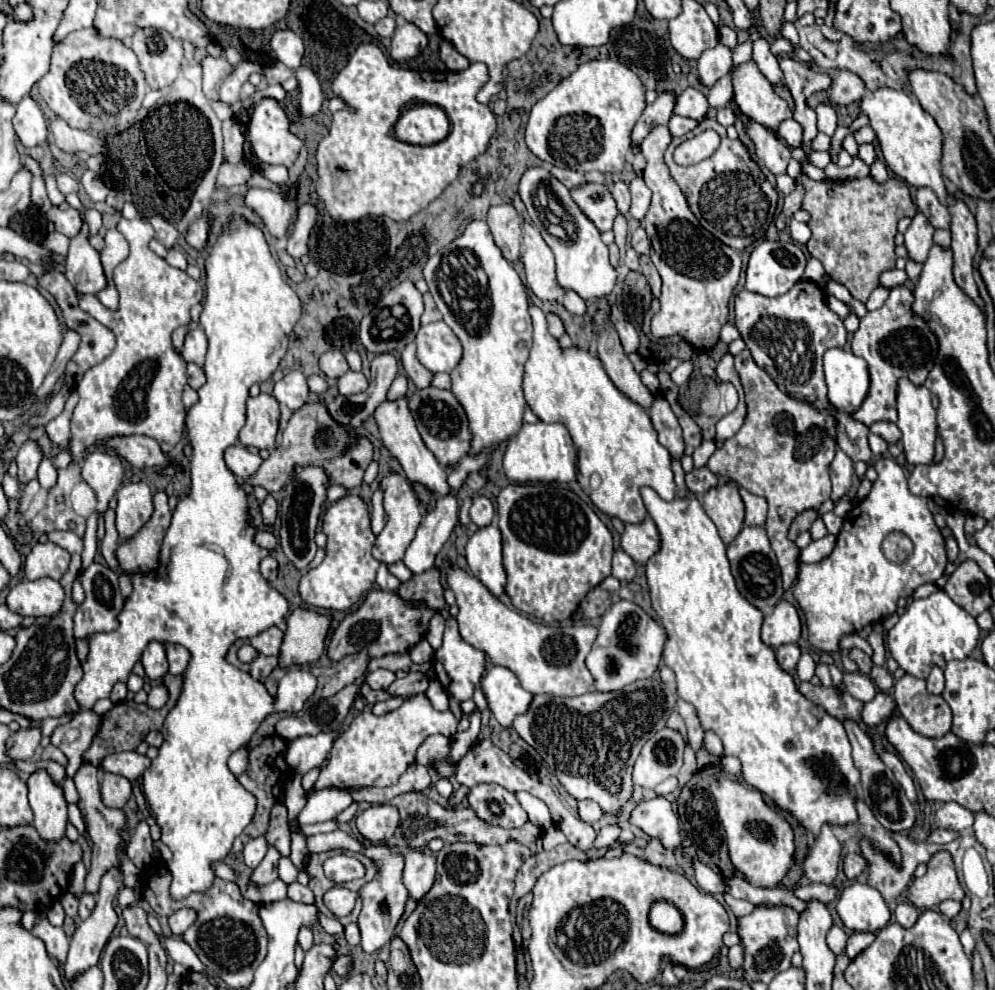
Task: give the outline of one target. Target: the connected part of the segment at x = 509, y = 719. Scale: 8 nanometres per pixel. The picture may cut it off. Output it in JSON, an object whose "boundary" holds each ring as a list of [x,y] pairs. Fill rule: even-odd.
{"boundary":[[[504,666],[490,668],[484,674],[480,688],[488,698],[488,706],[492,714],[504,728],[510,728],[514,718],[518,714],[524,714],[530,708],[530,702],[534,698],[530,692],[522,688],[514,672],[510,672]]]}

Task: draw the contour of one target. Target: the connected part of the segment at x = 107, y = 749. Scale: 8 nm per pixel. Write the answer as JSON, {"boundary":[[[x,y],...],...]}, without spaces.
{"boundary":[[[166,674],[164,676],[164,686],[168,688],[170,692],[170,698],[168,702],[160,708],[160,710],[154,710],[150,708],[148,704],[136,704],[136,702],[120,702],[116,704],[110,712],[106,712],[102,716],[102,724],[100,724],[100,730],[98,734],[94,736],[92,740],[92,746],[84,752],[84,760],[90,760],[94,766],[98,766],[100,758],[106,756],[106,754],[114,754],[114,752],[122,752],[122,750],[134,750],[150,730],[160,730],[162,728],[162,722],[166,718],[166,714],[170,712],[170,708],[176,704],[178,700],[178,694],[180,694],[180,686],[182,686],[182,676],[172,676],[172,674]]]}

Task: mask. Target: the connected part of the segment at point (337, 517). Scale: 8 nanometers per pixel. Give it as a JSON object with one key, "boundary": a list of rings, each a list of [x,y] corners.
{"boundary":[[[346,494],[326,508],[322,530],[328,536],[326,558],[300,580],[300,596],[304,602],[326,610],[350,610],[374,584],[380,562],[372,556],[374,534],[370,530],[368,504],[360,496]]]}

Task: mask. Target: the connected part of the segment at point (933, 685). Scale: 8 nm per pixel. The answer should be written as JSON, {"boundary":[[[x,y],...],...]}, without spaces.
{"boundary":[[[932,666],[932,672],[926,678],[926,682],[928,682],[928,692],[930,694],[942,694],[942,690],[944,690],[944,674],[942,674],[942,668],[940,666]]]}

